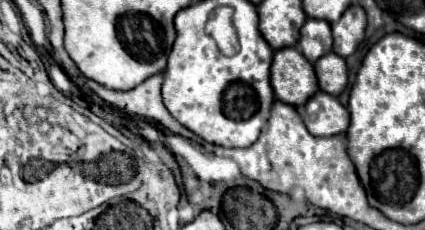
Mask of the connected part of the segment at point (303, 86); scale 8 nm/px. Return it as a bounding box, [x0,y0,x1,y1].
[270,47,318,107]

